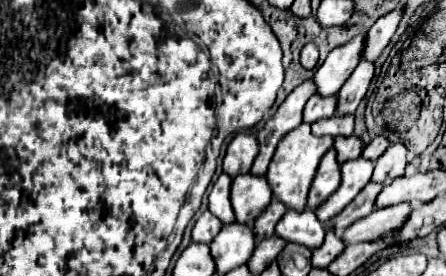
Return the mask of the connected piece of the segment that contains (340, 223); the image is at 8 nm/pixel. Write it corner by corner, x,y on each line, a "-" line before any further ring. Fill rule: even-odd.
368,183
358,195
356,195
356,199
350,203
350,205
346,205
346,209
342,211
342,213
338,213
336,217
332,217
326,225
324,225
324,229
328,231
328,229
340,229
340,231
344,231
348,225
352,225
354,221
358,221
358,219
362,219
362,217
366,217
366,215
370,215
372,211
374,211
374,199
376,199
376,195
382,191
382,185
380,183

